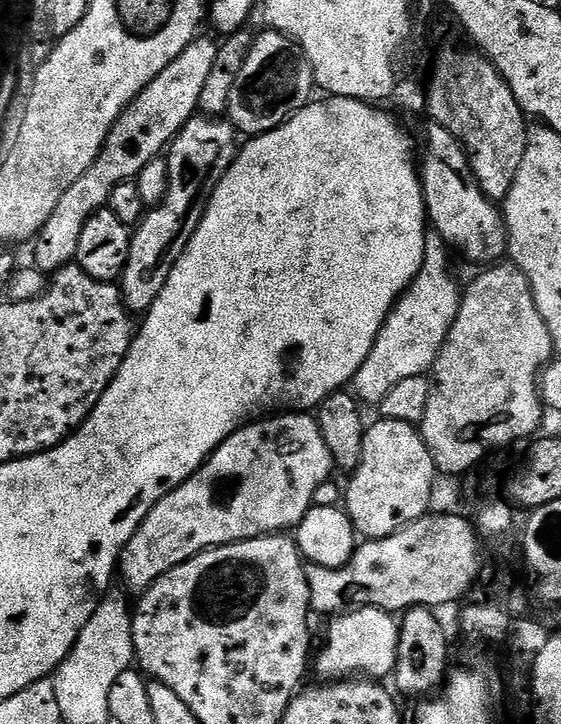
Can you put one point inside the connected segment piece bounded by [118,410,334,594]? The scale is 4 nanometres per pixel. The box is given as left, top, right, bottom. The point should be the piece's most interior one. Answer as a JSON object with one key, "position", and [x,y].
{"position":[261,481]}

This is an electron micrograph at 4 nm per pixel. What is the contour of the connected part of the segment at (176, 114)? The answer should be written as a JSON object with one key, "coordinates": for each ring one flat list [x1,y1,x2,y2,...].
{"coordinates":[[197,35,192,44,186,46,186,50,182,50,182,54,178,54,178,58,174,58,174,62,170,62,170,66,166,66,166,70,162,70,158,78,154,78,154,82,147,84,128,103,118,122,114,122,90,170,86,170,86,174,82,174,82,178,78,178,78,182,74,182,74,186,70,186,70,190,62,194,58,206,54,206,54,214,46,218,40,233,34,238,34,264,41,272,54,274,75,261,83,227,93,212,107,205,114,186,135,181,138,173,146,170,150,162,161,159,176,135,184,129,186,122,197,115,202,86,206,86,206,77,210,70,214,70,214,58,218,58,220,53,220,44,204,35]]}

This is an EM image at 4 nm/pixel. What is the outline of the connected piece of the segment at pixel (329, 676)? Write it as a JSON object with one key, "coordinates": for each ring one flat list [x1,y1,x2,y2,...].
{"coordinates":[[354,608,333,619,324,640,320,657,315,657,317,668,328,682,340,682,359,674,364,678,391,677,395,670,396,650,400,634,400,624,391,612,380,608]]}

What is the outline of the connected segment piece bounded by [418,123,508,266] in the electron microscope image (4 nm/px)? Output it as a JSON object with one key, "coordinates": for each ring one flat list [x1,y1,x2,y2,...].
{"coordinates":[[429,123,424,136,424,153,418,156,420,185,431,227,442,237,449,249,461,252,476,266,490,266,507,255,508,231,501,209,488,200,478,186,458,138,440,124]]}

